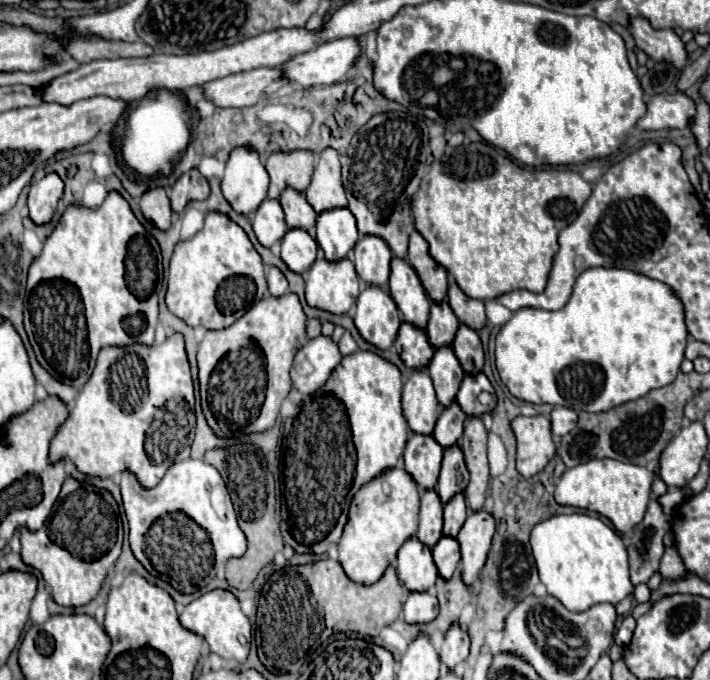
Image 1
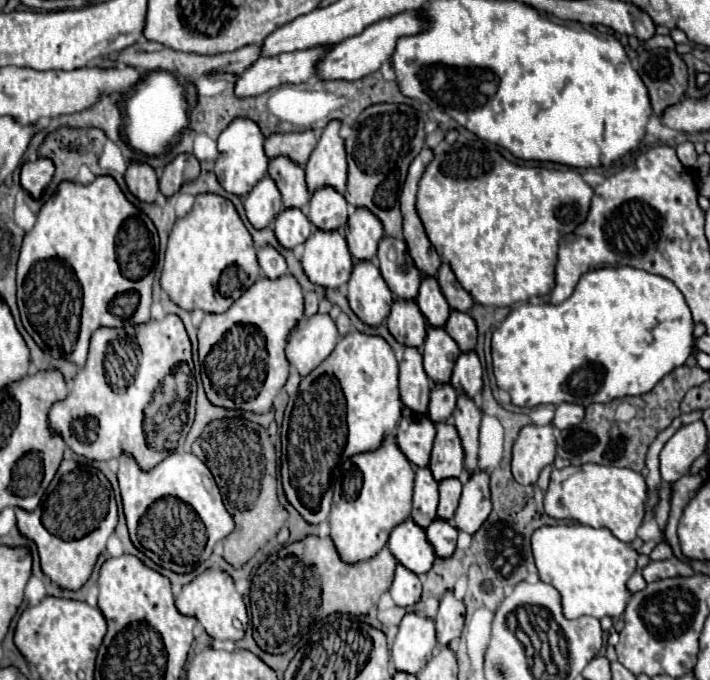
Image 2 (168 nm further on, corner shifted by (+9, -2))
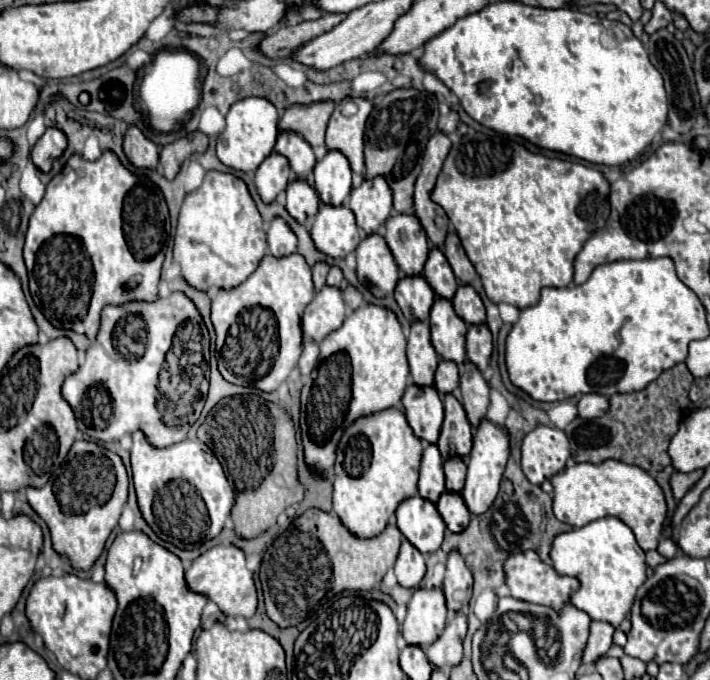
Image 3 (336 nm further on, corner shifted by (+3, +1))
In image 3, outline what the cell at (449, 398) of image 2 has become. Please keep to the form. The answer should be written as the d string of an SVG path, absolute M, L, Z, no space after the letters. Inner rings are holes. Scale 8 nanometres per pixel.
M441 360L439 368L435 372L435 388L441 396L455 392L455 388L459 386L459 374L457 374L457 366L453 362Z

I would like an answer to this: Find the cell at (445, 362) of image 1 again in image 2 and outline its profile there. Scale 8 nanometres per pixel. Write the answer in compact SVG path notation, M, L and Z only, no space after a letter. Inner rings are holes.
M427 327L423 343L423 367L435 383L447 383L451 379L455 361L459 357L457 343L447 335L443 327Z

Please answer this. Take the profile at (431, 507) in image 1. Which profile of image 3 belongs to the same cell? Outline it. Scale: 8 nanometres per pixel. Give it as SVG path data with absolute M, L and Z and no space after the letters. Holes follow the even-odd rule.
M427 444L421 460L421 476L419 476L419 494L423 500L437 502L445 492L445 476L443 476L443 460L437 452L435 444Z

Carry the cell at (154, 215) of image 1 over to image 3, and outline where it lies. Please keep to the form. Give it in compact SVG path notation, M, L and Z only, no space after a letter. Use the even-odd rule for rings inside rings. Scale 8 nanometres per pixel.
M129 128L125 134L125 156L135 168L157 168L159 164L159 148L147 140L139 128Z

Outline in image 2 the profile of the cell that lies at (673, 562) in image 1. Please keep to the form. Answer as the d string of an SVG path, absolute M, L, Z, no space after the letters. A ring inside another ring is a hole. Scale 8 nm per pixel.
M661 541L661 543L657 543L655 547L653 547L653 551L651 551L651 555L649 555L651 559L655 559L655 561L663 561L663 559L669 559L669 557L673 557L673 549L669 547L669 543L667 541Z

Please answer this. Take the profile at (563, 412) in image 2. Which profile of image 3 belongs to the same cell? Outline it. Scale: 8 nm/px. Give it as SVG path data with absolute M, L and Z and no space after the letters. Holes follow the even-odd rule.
M585 394L577 402L577 412L579 412L579 418L583 418L583 420L603 416L605 408L607 408L607 398L597 396L597 394Z

